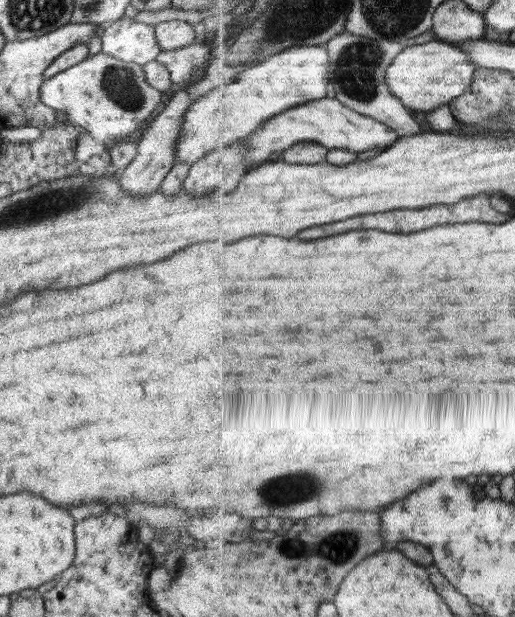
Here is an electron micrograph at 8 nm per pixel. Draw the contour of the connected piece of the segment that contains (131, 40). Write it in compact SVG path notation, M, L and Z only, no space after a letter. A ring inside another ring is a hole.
M130 18L105 25L102 53L143 66L154 61L160 51L154 25L136 22Z

